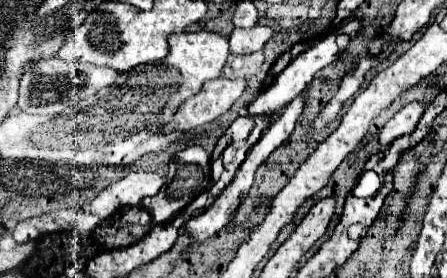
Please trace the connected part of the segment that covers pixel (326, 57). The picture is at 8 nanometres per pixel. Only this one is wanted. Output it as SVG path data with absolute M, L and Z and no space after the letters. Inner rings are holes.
M340 30L332 32L332 34L326 36L324 40L318 40L314 46L310 46L306 52L298 54L298 56L272 80L272 84L270 84L264 92L260 92L260 94L248 104L246 112L248 112L250 116L268 116L268 118L278 116L296 96L300 96L300 94L306 90L306 86L312 82L312 78L314 78L314 74L316 74L318 70L322 70L324 66L332 64L332 62L338 58L338 54L340 54L340 46L338 46L338 40L336 40L336 38L338 38L338 32L340 32Z

